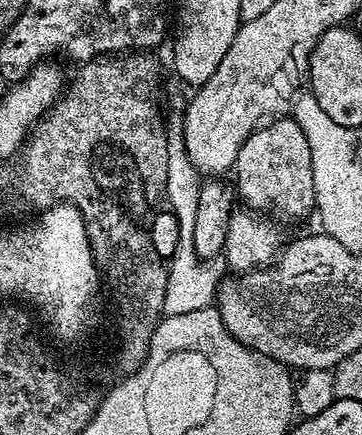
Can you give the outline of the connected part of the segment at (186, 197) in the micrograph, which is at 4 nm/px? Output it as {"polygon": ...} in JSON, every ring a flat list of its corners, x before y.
{"polygon":[[183,102,176,103,172,107,172,127,167,128,168,132,168,181,171,184,170,191,174,199,174,210,176,212,176,218,180,220,180,240,176,246,176,253,172,257,172,261,169,263,167,283,166,283,166,294,163,297,163,311,166,317,177,316,181,313,192,313,195,309,200,309,204,307,211,306,215,300,215,286,210,285,210,275,206,271,207,267,199,257,196,255,194,247,194,219,195,219,195,209,196,201,198,198,198,192,196,192,196,187,192,182,198,179,198,172,195,167,193,167,190,157,188,156,188,150,184,144,184,108,185,104]]}

